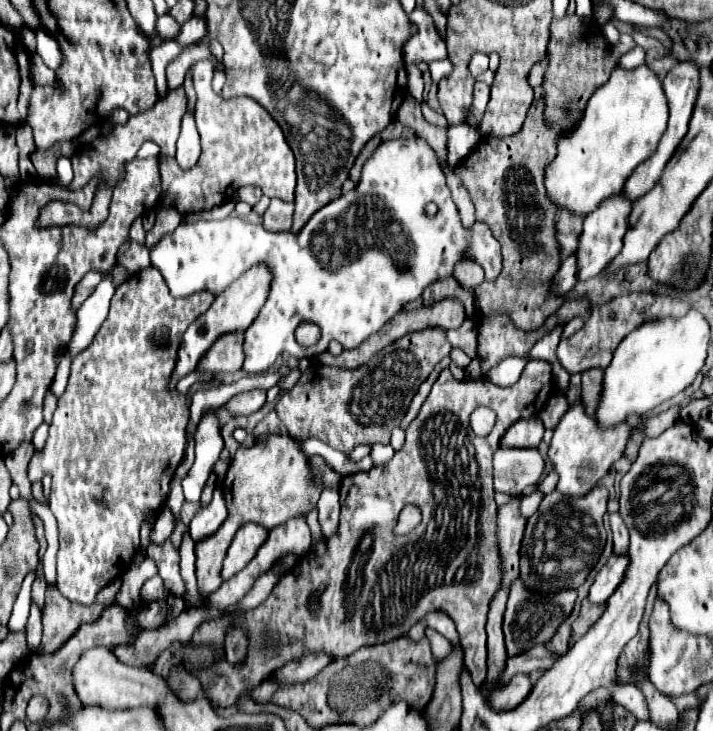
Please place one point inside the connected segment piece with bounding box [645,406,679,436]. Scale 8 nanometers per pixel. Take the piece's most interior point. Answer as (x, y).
(655, 426)

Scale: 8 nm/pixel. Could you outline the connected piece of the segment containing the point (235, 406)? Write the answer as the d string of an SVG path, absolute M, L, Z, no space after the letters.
M251 390L237 394L233 400L229 400L229 410L233 414L253 414L265 404L265 390Z

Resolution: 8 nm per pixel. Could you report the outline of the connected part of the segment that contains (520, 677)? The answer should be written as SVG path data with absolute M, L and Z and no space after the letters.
M517 674L513 676L513 680L509 680L509 684L501 690L493 690L493 694L487 698L491 708L497 710L513 710L517 708L531 692L531 680L527 674Z

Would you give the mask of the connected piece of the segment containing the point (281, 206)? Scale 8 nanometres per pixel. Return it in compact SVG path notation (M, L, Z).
M271 200L271 206L263 214L265 230L271 230L271 232L291 230L293 210L295 210L295 204L287 204L287 202L281 202L281 200Z

